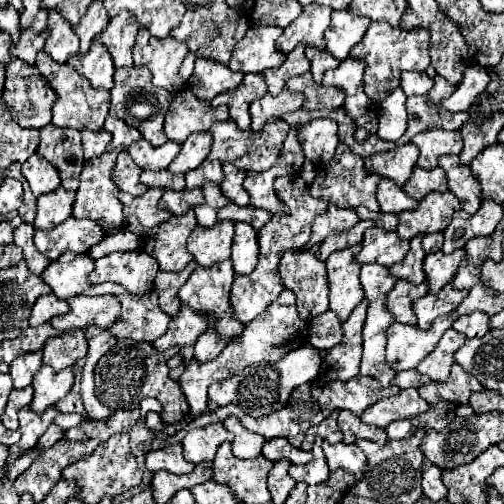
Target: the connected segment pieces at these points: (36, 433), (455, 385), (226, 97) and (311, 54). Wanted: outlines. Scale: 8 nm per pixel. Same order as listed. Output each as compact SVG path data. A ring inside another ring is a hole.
M24 406L18 414L20 418L20 430L22 430L22 438L18 444L14 444L10 448L10 452L28 452L30 448L36 446L36 442L40 440L40 436L48 430L48 426L54 422L54 418L58 416L58 408L50 406L42 416L34 414L30 410L30 406Z
M454 364L450 378L446 382L430 382L430 384L418 388L418 394L428 404L434 404L434 402L440 402L440 400L466 404L470 394L480 392L480 390L484 390L484 386L472 374L466 374L458 364Z
M244 74L244 80L238 88L230 90L230 92L222 92L218 94L210 104L212 106L220 106L226 104L230 108L230 118L234 122L238 122L238 126L242 130L250 130L250 104L258 98L262 98L268 92L264 74Z
M306 46L306 56L310 60L310 72L314 76L314 80L320 84L322 76L326 70L336 68L340 64L340 60L336 60L328 50L318 50L316 46Z

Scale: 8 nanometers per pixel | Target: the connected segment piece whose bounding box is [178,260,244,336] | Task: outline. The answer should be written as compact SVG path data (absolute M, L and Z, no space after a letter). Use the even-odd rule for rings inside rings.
M228 260L218 262L218 266L210 266L210 268L196 266L196 270L186 280L186 284L180 288L178 296L180 296L182 304L190 306L192 310L214 314L220 336L238 336L238 334L242 334L244 326L236 318L232 318L232 314L230 314L230 284L232 282L234 282L234 268Z

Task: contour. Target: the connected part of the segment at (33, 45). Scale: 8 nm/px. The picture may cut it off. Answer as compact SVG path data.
M46 28L46 30L42 30L42 32L24 30L24 32L22 32L22 38L14 44L12 54L14 54L14 56L18 56L18 58L20 58L20 60L24 60L24 62L34 64L36 54L44 48L44 42L46 42L48 34L50 34L50 30L48 30L48 28Z

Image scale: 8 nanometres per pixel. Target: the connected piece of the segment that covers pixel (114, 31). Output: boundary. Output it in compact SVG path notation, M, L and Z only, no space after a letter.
M122 10L114 18L110 18L110 24L106 26L106 30L98 34L98 40L108 46L116 68L132 66L132 48L134 48L138 28L140 24L136 22L136 18L130 12Z

